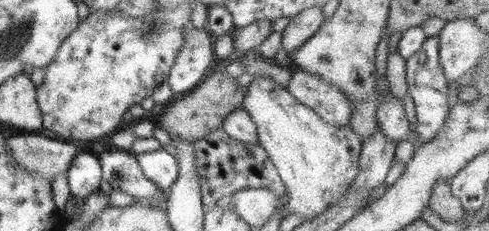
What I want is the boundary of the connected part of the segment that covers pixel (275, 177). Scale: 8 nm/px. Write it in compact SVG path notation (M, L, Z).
M221 127L210 131L207 136L193 141L192 144L195 172L201 184L202 203L206 208L216 205L219 199L250 188L268 188L279 197L286 196L283 181L261 145L235 140Z

